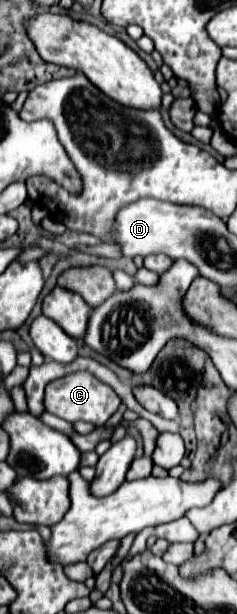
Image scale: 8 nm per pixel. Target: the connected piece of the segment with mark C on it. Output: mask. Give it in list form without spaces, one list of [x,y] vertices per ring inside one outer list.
[[[79,371],[79,373],[65,375],[61,379],[55,379],[45,389],[45,409],[69,423],[87,421],[87,423],[93,423],[95,427],[101,427],[119,409],[119,405],[121,405],[121,399],[117,397],[117,393],[87,371]]]

